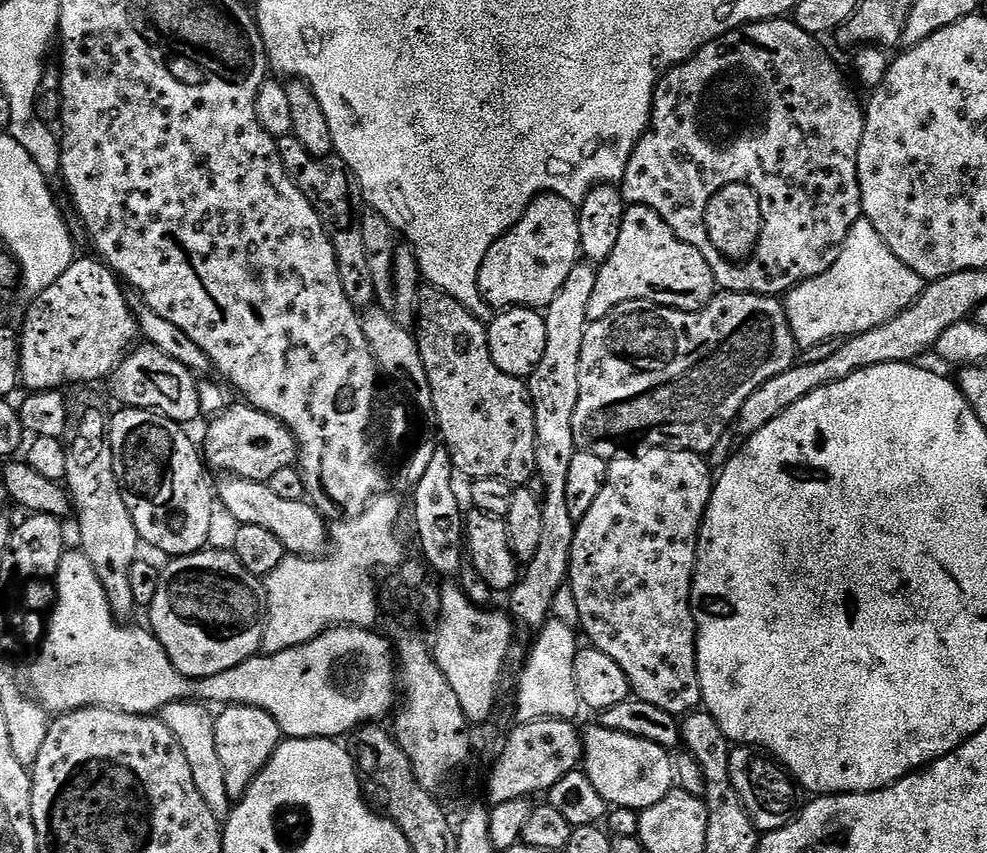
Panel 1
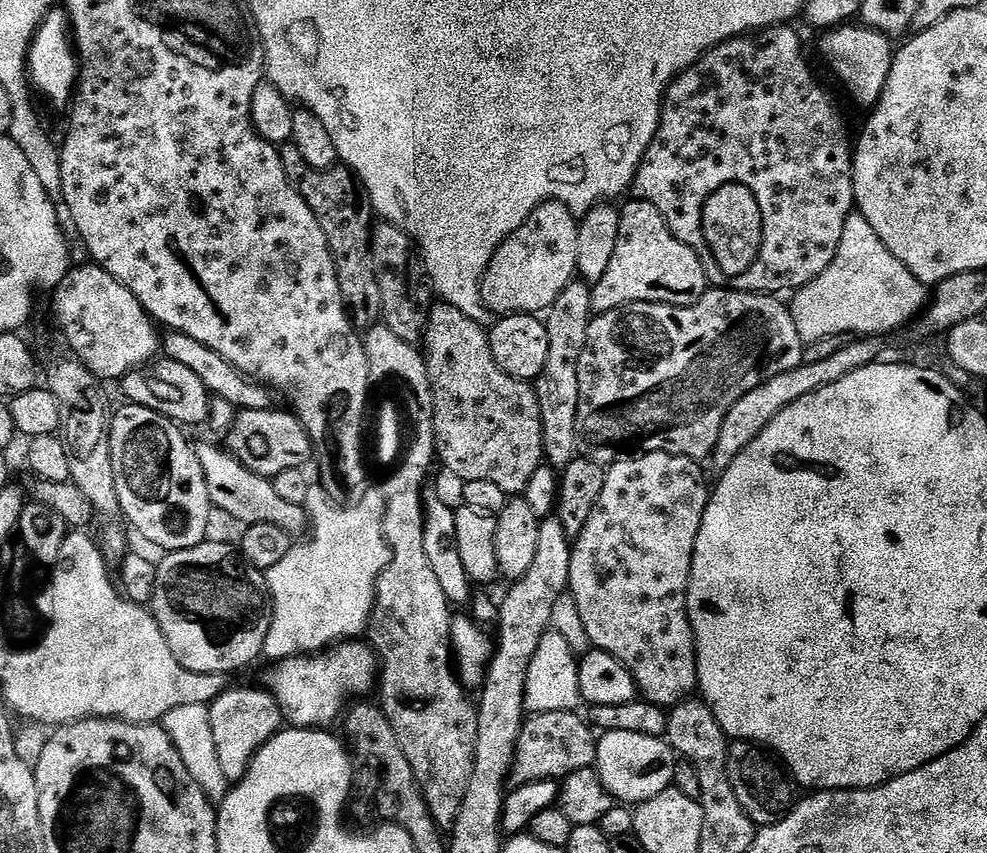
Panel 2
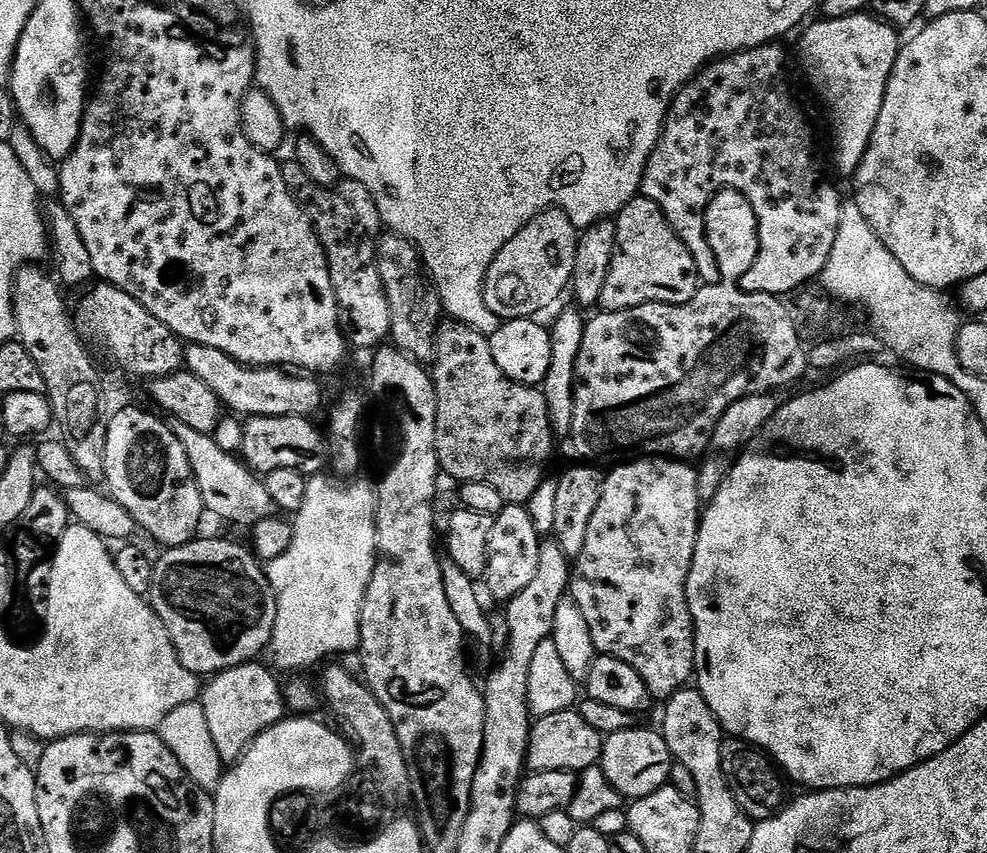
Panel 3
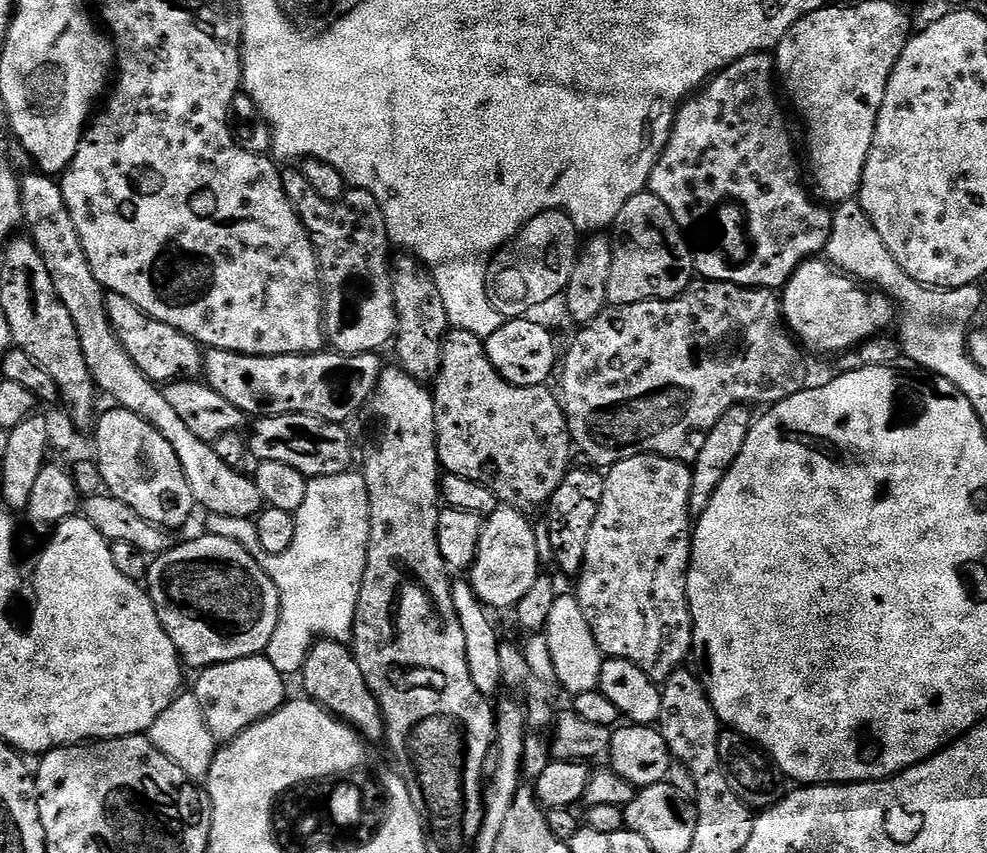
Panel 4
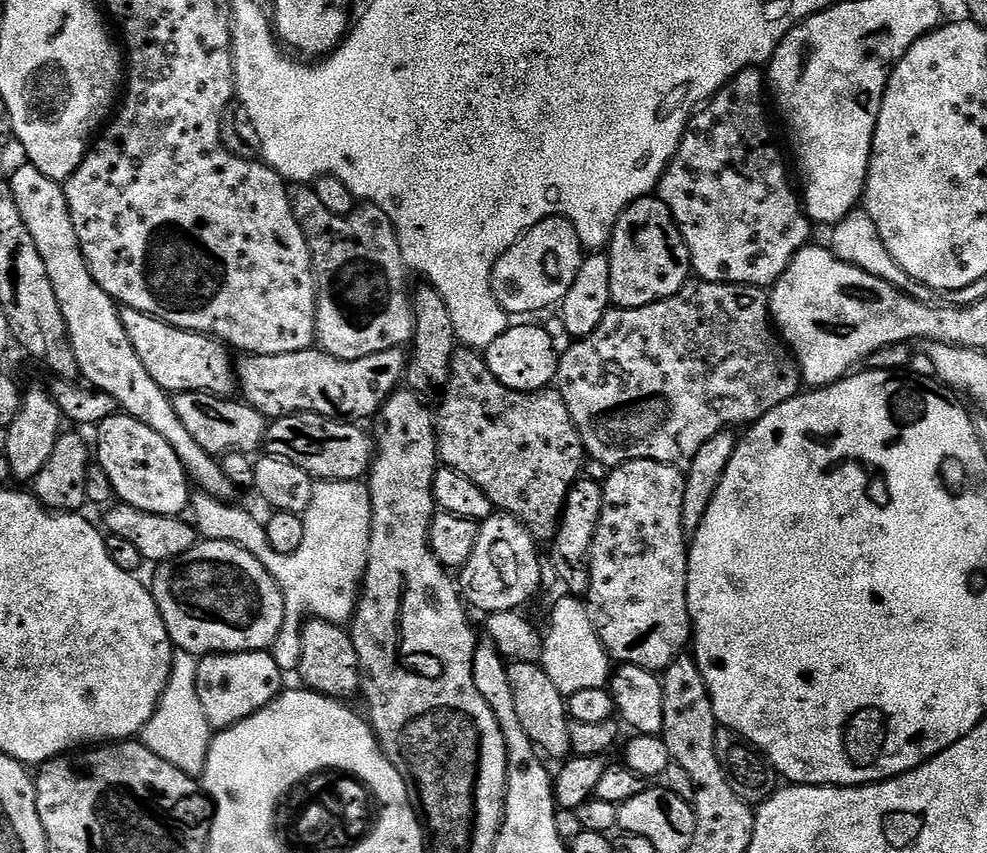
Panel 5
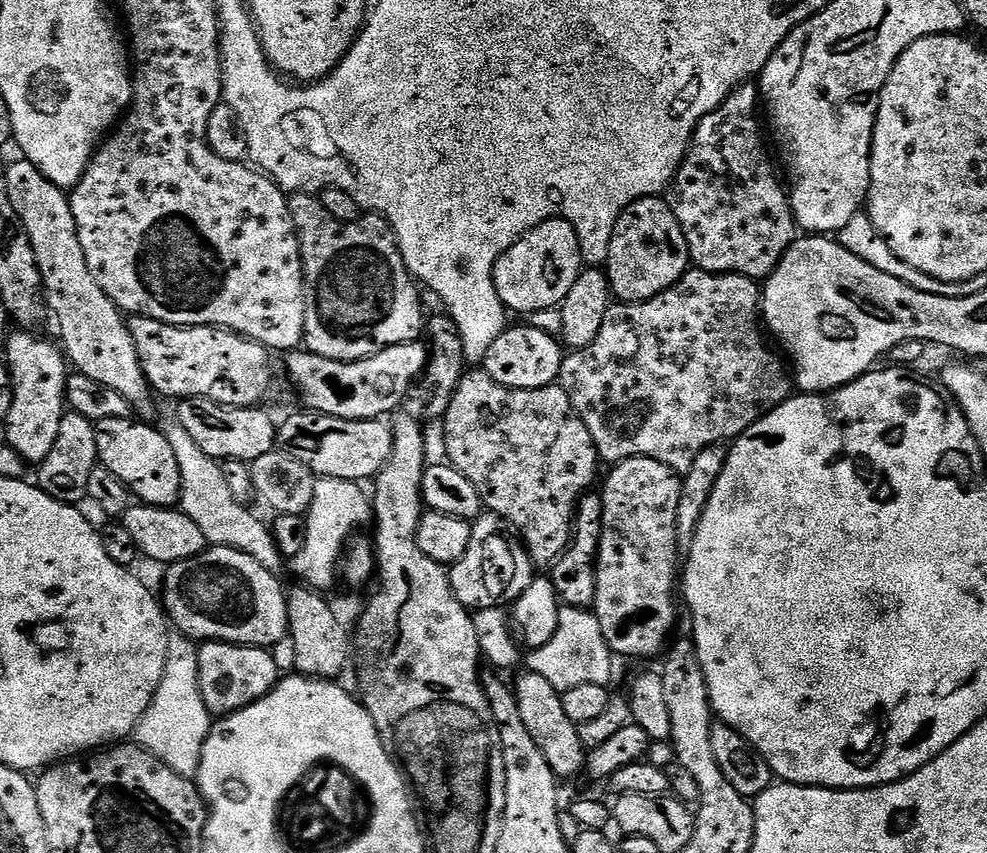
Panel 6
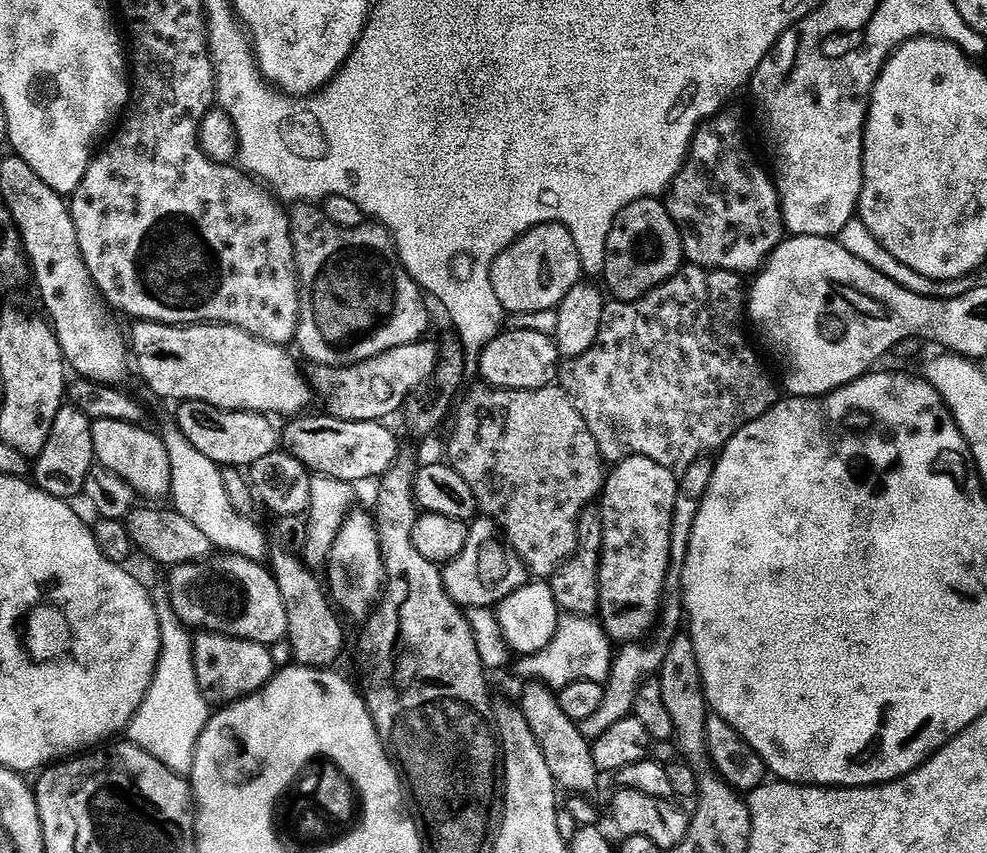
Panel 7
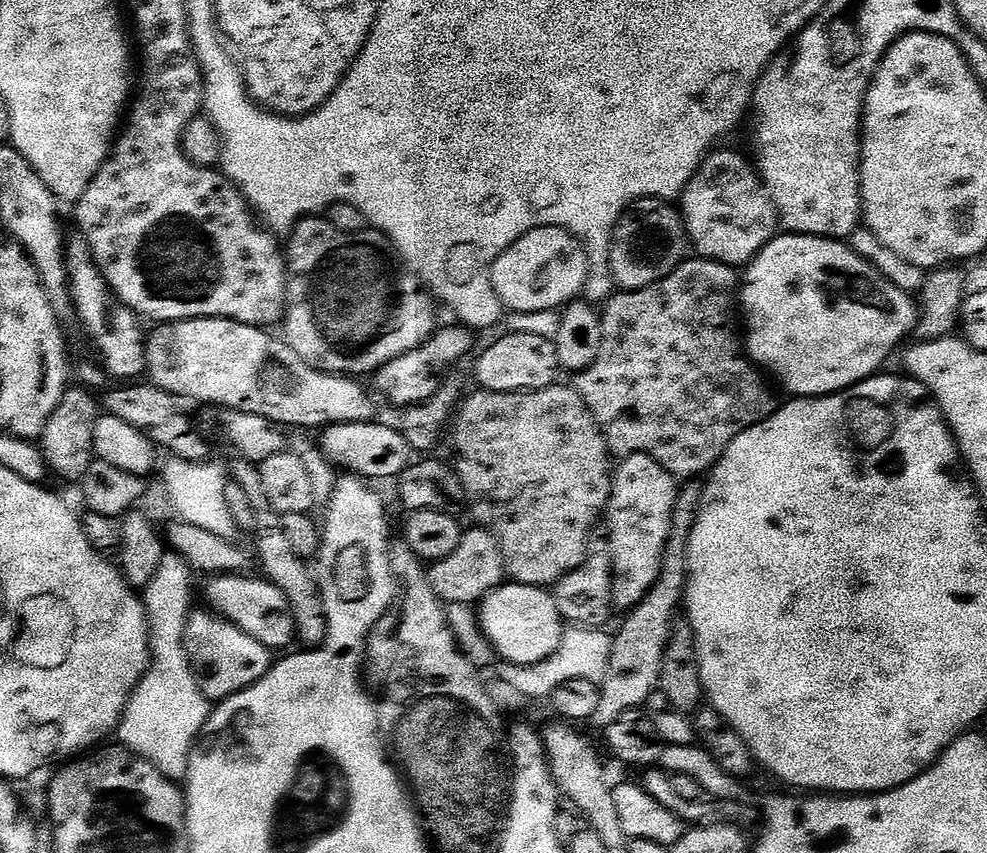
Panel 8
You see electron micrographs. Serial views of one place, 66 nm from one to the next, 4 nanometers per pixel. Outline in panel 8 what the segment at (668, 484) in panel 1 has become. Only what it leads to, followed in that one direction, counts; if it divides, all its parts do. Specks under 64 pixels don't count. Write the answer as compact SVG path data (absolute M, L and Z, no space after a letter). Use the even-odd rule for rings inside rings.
M636 452L619 461L612 478L612 493L606 509L606 535L612 563L612 602L617 609L631 610L650 594L662 570L662 558L671 530L672 508L678 481L654 458Z

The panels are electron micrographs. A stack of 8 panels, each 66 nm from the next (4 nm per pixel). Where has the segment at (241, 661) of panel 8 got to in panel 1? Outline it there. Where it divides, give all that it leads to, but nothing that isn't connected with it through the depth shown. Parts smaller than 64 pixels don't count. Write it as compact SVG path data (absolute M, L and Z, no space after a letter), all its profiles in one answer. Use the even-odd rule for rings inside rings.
M229 704L224 713L216 716L214 726L214 746L218 746L218 758L222 762L222 775L226 778L226 794L229 798L239 798L254 782L254 778L267 766L274 750L282 739L278 722L266 714L245 704Z

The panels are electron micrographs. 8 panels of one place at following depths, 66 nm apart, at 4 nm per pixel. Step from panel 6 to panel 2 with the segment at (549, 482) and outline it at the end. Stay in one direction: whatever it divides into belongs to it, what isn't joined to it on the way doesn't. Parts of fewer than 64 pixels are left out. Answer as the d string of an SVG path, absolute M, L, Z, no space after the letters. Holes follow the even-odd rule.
M443 302L433 303L428 311L428 324L422 341L424 360L428 364L428 377L434 402L434 438L439 463L453 472L460 482L494 482L509 494L520 494L545 463L542 416L538 410L535 387L527 380L507 376L494 362L485 325L466 318L462 310Z

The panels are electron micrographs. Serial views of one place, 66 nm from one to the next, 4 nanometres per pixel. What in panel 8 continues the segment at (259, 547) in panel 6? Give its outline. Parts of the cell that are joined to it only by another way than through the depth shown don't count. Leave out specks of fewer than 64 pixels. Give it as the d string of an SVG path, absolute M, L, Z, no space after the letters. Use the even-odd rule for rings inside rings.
M172 456L162 470L162 480L166 494L175 510L174 513L184 523L199 526L210 534L227 540L235 539L239 528L234 522L230 506L226 503L225 486L228 476L224 467L211 461L194 462Z

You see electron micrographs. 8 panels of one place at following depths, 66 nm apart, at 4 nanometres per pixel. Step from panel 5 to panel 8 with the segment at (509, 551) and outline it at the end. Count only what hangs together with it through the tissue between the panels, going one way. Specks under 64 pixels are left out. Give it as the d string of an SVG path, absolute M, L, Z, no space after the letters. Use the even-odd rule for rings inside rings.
M479 526L465 531L460 537L460 545L445 560L437 560L427 569L428 580L441 601L475 605L505 583L504 556L491 532Z

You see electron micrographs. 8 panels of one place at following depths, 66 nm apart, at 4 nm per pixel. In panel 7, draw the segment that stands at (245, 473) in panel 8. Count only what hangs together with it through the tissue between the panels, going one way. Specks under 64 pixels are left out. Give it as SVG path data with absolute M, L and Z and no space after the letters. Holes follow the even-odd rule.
M276 546L270 552L270 571L274 582L278 582L278 594L282 594L282 606L286 606L288 634L286 644L292 647L292 656L301 668L323 668L332 666L336 651L340 648L340 624L336 621L337 609L328 595L328 589L303 564L294 552ZM333 608L333 609L332 609Z

